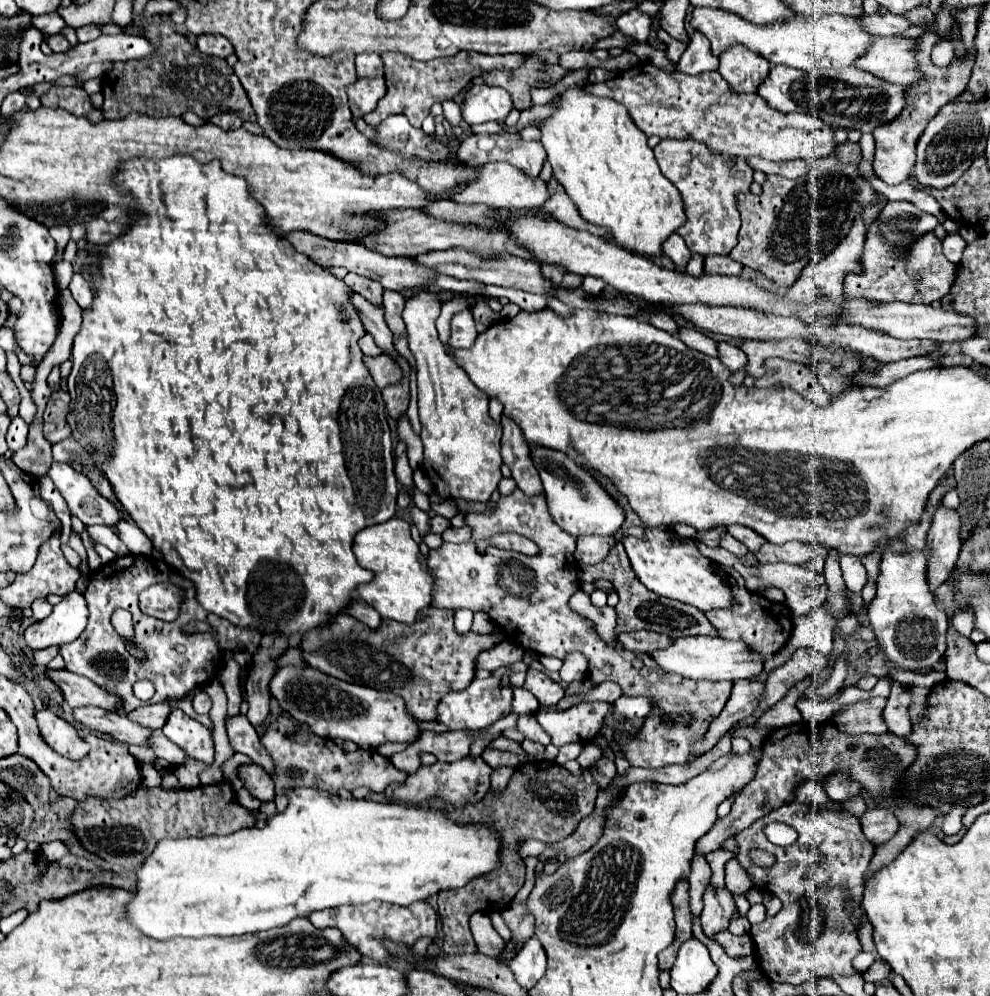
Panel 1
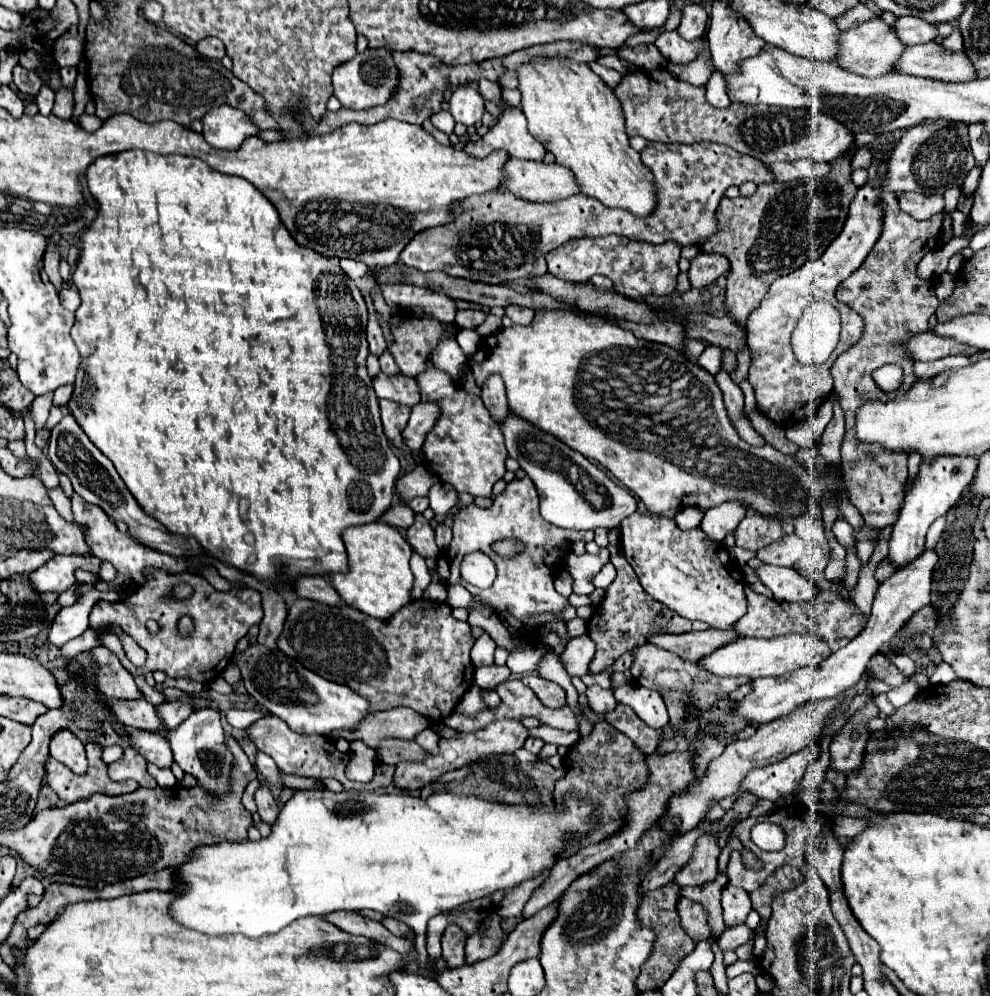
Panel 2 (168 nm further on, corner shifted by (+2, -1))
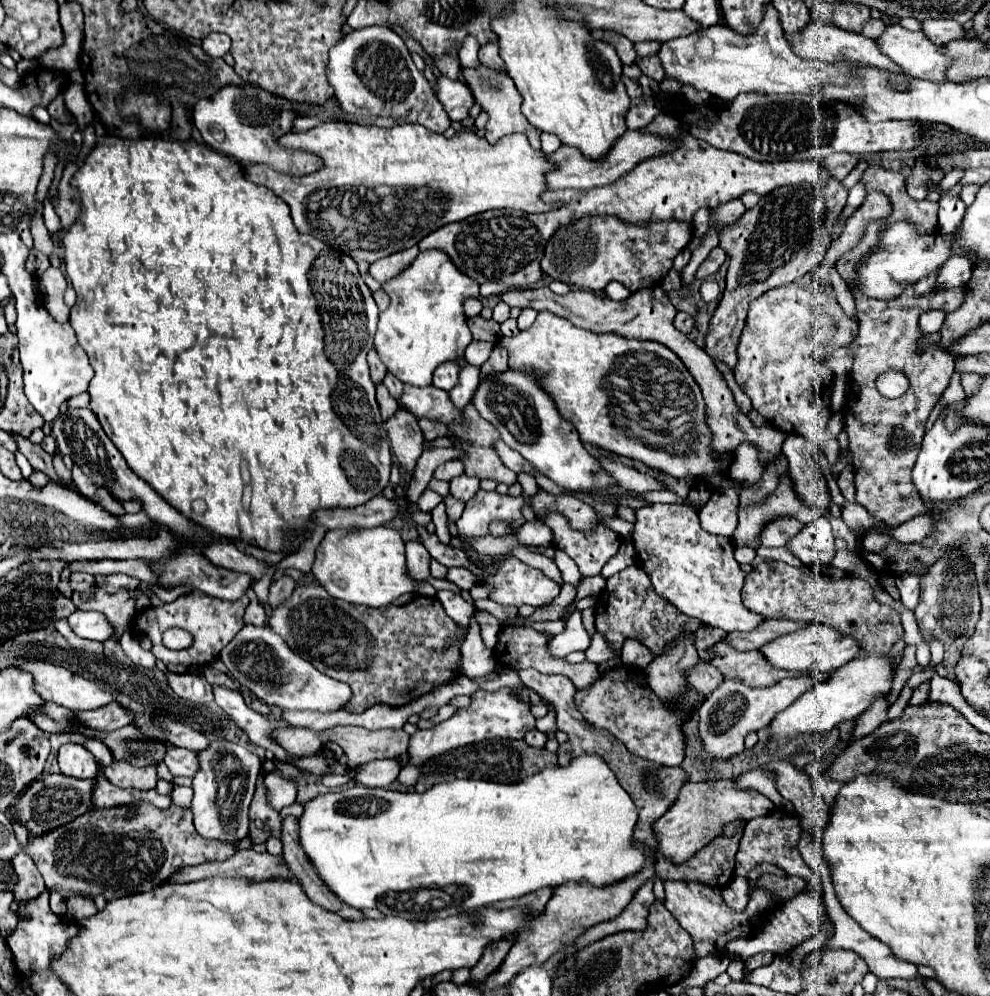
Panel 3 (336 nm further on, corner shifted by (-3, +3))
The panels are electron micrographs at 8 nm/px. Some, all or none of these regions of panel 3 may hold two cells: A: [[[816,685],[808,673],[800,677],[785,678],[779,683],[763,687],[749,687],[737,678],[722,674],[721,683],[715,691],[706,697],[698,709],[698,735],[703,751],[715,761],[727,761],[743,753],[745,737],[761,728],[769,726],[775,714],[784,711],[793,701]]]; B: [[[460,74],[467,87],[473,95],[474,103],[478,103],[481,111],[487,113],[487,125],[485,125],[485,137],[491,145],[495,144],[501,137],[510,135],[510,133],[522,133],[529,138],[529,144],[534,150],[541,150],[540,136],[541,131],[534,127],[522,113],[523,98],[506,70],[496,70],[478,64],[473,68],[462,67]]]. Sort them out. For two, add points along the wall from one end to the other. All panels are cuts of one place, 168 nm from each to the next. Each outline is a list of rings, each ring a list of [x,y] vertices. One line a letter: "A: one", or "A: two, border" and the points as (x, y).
A: one
B: one

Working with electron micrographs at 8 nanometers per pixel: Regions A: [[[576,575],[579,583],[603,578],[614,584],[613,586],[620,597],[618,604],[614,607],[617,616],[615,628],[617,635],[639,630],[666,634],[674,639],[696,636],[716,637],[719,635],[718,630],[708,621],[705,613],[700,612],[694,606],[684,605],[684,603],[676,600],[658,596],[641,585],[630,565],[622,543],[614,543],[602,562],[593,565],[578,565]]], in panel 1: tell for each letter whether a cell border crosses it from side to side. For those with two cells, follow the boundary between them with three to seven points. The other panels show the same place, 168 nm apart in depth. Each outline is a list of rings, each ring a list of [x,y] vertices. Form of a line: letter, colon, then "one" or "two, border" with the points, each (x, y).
A: one

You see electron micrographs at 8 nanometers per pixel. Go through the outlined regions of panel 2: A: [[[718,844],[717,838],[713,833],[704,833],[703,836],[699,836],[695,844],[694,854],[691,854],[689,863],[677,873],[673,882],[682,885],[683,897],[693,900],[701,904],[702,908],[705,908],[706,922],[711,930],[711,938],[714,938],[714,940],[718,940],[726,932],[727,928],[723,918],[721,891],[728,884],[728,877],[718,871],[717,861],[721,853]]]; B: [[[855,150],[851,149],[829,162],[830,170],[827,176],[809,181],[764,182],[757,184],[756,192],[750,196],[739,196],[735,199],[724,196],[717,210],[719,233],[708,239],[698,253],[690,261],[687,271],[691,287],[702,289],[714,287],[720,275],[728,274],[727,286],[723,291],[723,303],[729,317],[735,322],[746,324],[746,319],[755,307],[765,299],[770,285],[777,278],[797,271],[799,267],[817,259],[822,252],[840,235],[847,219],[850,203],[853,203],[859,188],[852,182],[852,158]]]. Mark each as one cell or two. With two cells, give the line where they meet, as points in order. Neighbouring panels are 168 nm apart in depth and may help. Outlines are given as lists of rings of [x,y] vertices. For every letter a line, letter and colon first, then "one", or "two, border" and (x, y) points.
A: two, border (719, 872), (713, 880), (705, 884), (696, 886), (682, 885)
B: two, border (702, 252), (716, 251), (723, 254), (730, 263), (729, 272)

